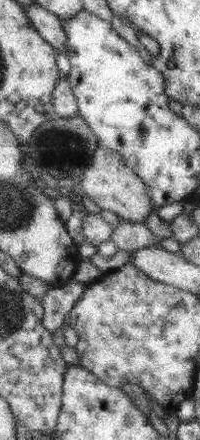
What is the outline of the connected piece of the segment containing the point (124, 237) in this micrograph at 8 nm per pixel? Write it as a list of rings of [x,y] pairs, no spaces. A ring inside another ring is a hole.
[[[122,220],[114,228],[112,241],[117,248],[130,252],[161,246],[160,238],[145,223],[125,222]]]

